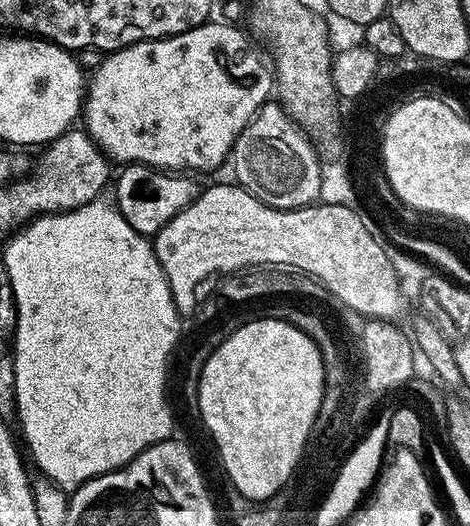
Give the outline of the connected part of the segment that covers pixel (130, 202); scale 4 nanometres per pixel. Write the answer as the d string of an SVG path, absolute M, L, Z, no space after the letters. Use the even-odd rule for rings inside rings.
M129 163L114 180L115 196L113 202L119 212L127 218L129 225L137 229L137 233L153 237L161 230L181 209L185 209L200 193L200 184L194 183L192 176L187 173L172 173L161 171L154 167L147 167L143 163Z

